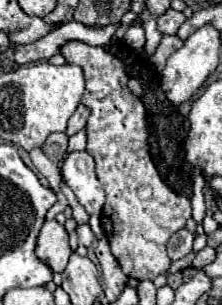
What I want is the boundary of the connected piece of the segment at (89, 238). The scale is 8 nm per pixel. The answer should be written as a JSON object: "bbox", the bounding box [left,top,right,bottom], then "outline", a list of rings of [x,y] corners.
{"bbox":[76,224,95,247],"outline":[[[88,224],[78,225],[76,228],[76,233],[79,245],[89,247],[89,245],[95,241],[95,235],[93,235],[93,231]]]}

